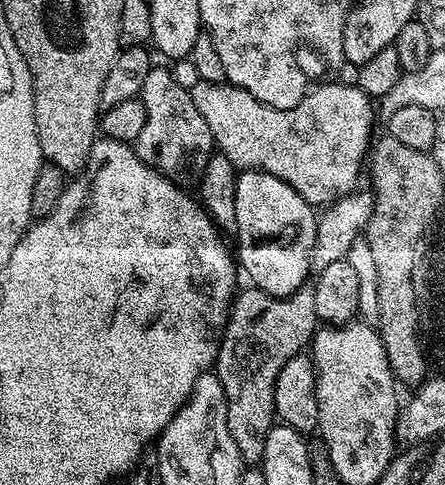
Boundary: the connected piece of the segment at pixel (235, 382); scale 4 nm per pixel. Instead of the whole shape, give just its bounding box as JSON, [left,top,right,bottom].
[215,284,319,463]

